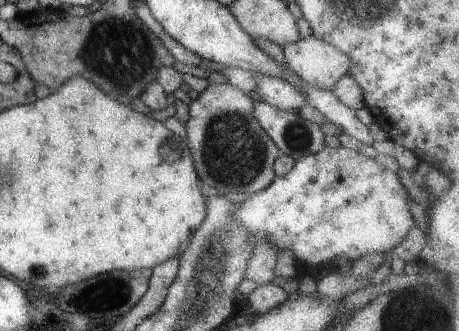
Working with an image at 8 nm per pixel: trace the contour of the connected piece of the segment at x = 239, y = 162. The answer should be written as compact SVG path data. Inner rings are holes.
M227 83L207 85L188 106L185 136L195 172L202 184L219 195L252 195L275 179L273 165L280 157L253 116L254 101L248 93Z

